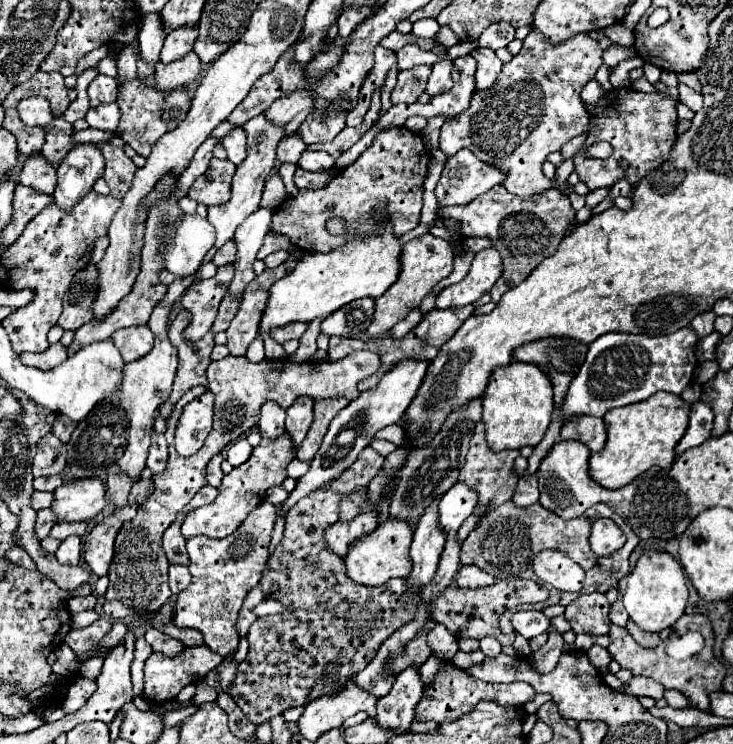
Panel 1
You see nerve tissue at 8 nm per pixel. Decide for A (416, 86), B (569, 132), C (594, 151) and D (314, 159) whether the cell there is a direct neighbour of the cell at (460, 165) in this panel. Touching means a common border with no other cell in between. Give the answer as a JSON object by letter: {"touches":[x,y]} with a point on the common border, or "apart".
{"A":"apart","B":{"touches":[481,161]},"C":"apart","D":"apart"}

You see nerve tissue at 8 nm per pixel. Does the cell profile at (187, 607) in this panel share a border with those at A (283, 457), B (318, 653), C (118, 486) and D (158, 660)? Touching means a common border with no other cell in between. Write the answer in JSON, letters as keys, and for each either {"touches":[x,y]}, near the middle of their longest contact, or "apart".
{"A":{"touches":[231,532]},"B":{"touches":[262,570]},"C":"apart","D":{"touches":[213,650]}}

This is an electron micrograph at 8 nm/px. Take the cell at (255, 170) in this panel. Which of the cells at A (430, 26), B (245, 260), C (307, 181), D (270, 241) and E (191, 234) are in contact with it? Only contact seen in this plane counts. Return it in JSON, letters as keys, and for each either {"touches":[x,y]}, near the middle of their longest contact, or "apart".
{"A":"apart","B":{"touches":[245,219]},"C":"apart","D":"apart","E":{"touches":[214,236]}}

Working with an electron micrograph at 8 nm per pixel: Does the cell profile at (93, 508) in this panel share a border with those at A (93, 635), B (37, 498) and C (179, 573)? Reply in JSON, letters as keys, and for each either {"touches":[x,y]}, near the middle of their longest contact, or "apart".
{"A":"apart","B":{"touches":[53,499]},"C":"apart"}

